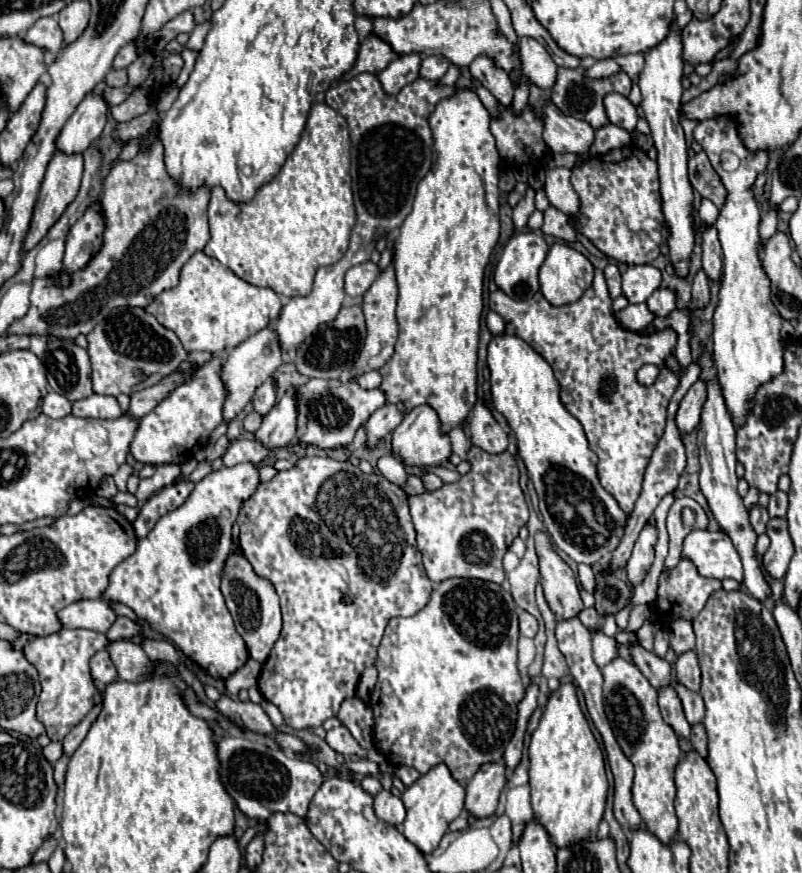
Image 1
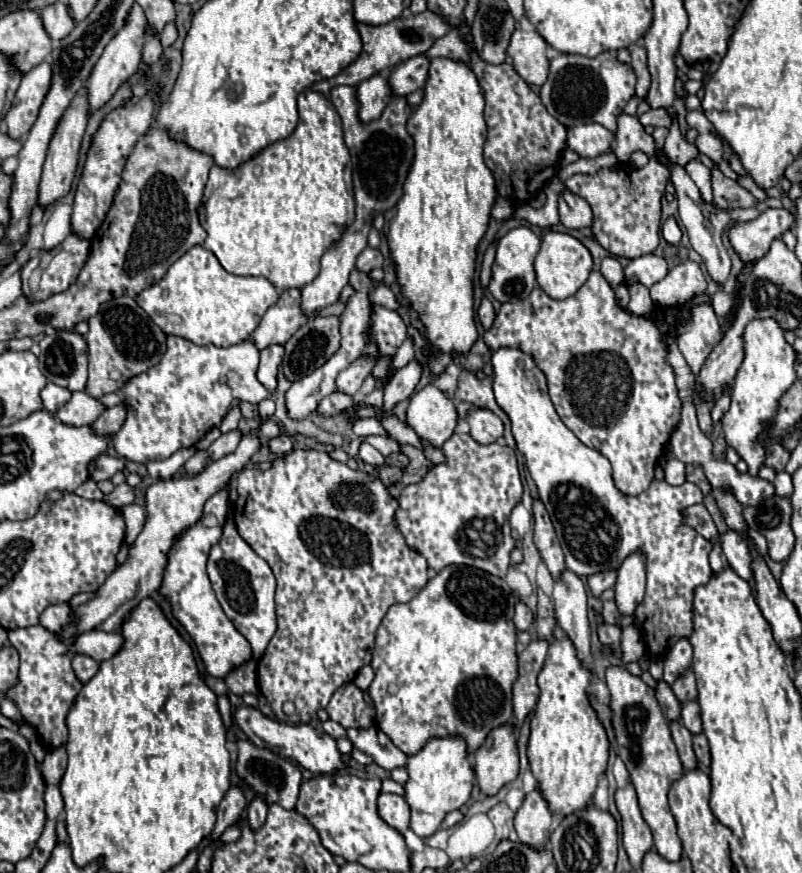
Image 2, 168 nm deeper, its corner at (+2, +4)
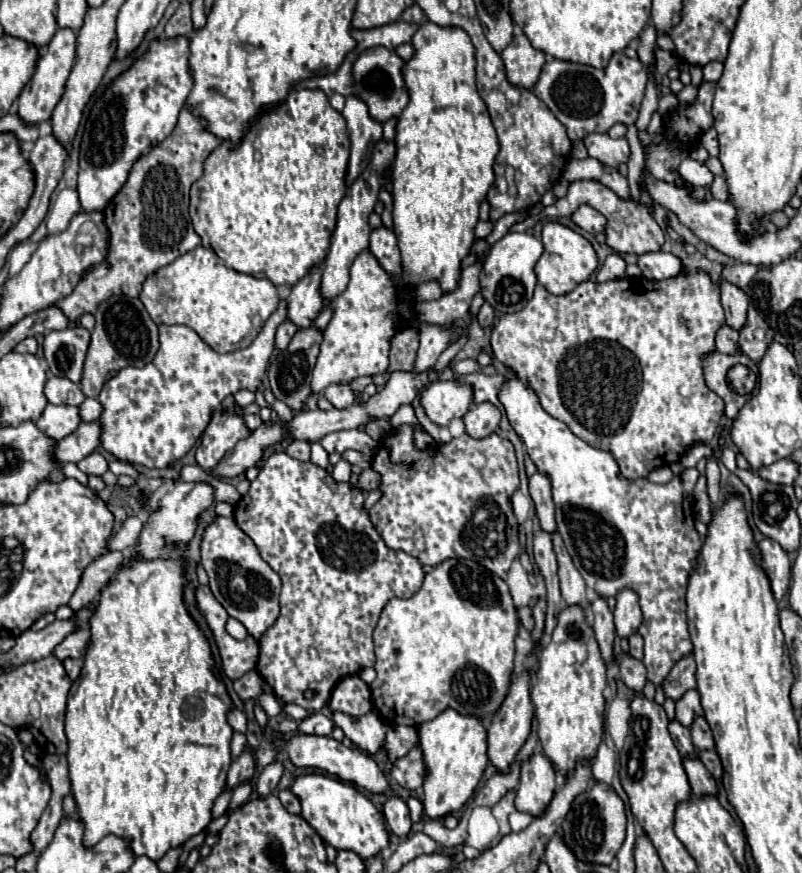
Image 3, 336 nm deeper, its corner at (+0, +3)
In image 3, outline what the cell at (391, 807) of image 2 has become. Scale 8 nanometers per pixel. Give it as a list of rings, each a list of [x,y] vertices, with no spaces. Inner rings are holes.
[[[388,798],[384,802],[384,818],[386,818],[386,824],[388,828],[400,836],[400,838],[406,838],[410,834],[410,828],[412,828],[412,822],[410,822],[410,812],[408,812],[408,806],[402,798]]]

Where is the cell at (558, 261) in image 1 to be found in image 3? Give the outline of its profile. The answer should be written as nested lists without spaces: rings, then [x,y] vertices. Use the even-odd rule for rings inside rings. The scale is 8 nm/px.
[[[548,222],[542,228],[542,244],[544,244],[544,254],[536,262],[536,278],[538,282],[550,292],[550,294],[568,294],[572,292],[580,282],[588,280],[590,274],[598,266],[598,256],[592,248],[592,244],[574,232],[568,226],[562,226],[560,222]]]

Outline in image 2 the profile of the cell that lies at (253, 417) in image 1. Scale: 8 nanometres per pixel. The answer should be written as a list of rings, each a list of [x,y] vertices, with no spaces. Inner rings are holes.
[[[272,399],[260,401],[260,403],[256,405],[256,417],[258,417],[258,419],[266,421],[266,419],[270,419],[272,415],[274,415],[274,401],[272,401]]]

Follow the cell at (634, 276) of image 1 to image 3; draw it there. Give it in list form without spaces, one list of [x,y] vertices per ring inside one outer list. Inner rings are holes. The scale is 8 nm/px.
[[[648,252],[638,258],[642,276],[648,280],[666,280],[682,272],[682,260],[670,252]]]

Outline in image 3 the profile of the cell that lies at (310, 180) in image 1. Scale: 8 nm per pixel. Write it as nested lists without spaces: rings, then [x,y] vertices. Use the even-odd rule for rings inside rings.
[[[290,90],[288,96],[272,106],[264,106],[258,116],[250,122],[248,130],[244,132],[244,136],[240,138],[238,144],[232,144],[230,140],[224,140],[204,162],[204,174],[200,180],[196,180],[192,184],[190,190],[190,220],[192,226],[196,230],[196,234],[202,238],[202,246],[204,248],[212,248],[220,260],[224,260],[224,264],[236,272],[244,272],[256,278],[268,278],[274,286],[294,286],[312,266],[320,264],[330,248],[330,236],[336,228],[336,212],[338,212],[338,204],[346,194],[346,182],[344,182],[344,174],[348,168],[348,156],[350,156],[350,138],[348,138],[348,128],[346,128],[346,120],[342,118],[340,112],[336,112],[330,102],[328,96],[322,90]]]

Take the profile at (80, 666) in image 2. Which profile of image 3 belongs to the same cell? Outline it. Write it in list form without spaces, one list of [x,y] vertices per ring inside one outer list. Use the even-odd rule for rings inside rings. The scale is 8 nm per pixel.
[[[66,658],[62,664],[64,664],[64,670],[66,670],[68,678],[76,680],[80,670],[82,670],[82,666],[84,666],[84,660],[82,658]]]

